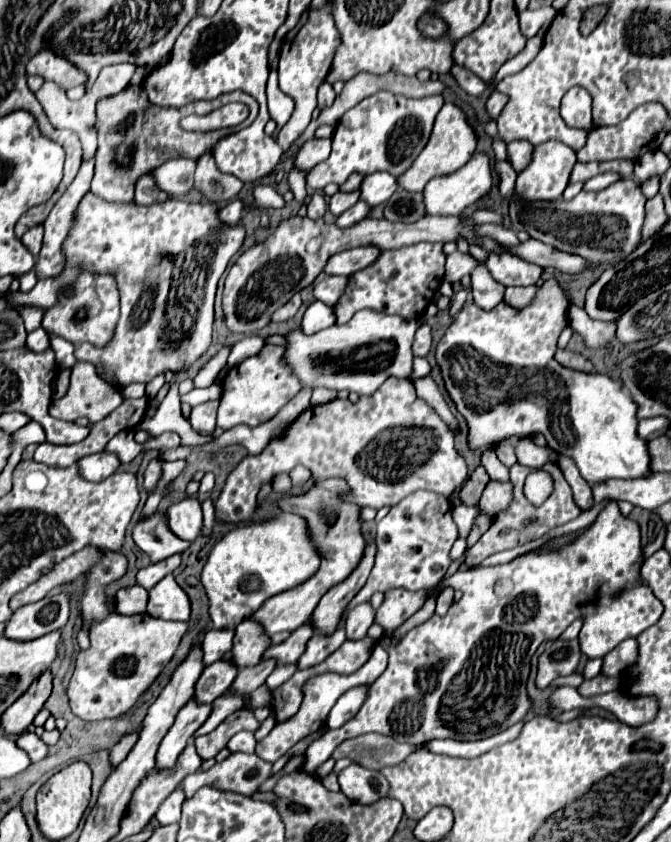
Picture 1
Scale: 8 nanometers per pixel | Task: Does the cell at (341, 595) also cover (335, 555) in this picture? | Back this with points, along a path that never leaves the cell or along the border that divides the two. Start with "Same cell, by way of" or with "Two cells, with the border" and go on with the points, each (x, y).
Two cells, with the border (322, 599), (329, 589), (334, 588), (335, 585), (342, 584), (357, 568)

